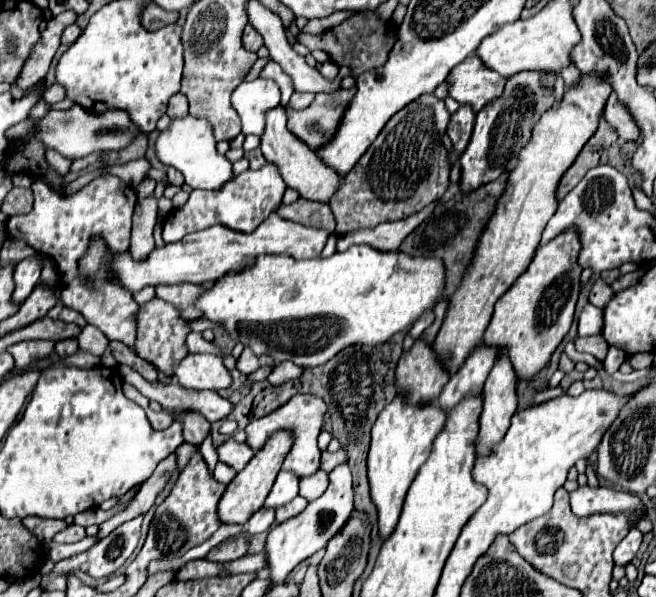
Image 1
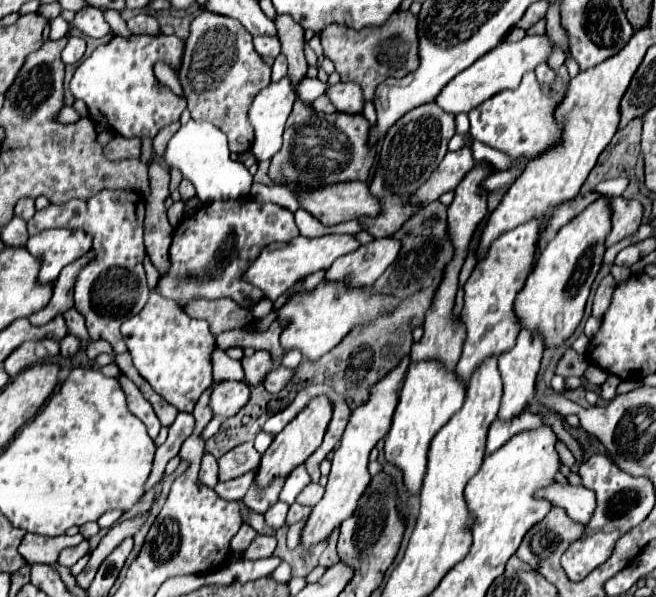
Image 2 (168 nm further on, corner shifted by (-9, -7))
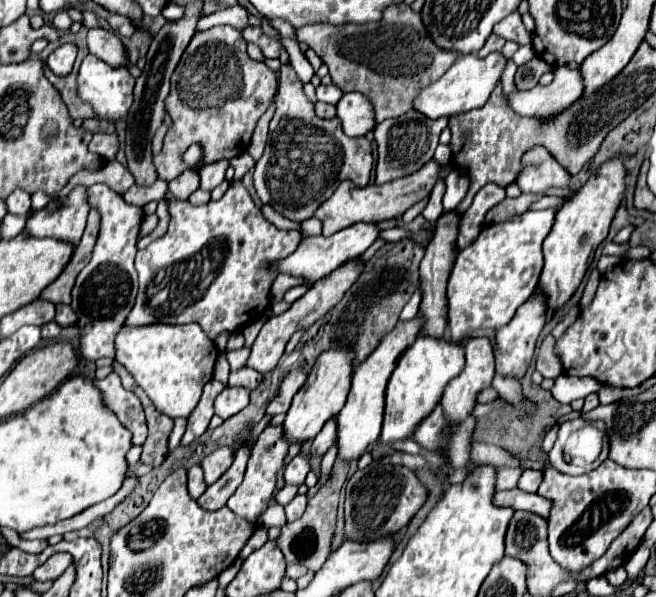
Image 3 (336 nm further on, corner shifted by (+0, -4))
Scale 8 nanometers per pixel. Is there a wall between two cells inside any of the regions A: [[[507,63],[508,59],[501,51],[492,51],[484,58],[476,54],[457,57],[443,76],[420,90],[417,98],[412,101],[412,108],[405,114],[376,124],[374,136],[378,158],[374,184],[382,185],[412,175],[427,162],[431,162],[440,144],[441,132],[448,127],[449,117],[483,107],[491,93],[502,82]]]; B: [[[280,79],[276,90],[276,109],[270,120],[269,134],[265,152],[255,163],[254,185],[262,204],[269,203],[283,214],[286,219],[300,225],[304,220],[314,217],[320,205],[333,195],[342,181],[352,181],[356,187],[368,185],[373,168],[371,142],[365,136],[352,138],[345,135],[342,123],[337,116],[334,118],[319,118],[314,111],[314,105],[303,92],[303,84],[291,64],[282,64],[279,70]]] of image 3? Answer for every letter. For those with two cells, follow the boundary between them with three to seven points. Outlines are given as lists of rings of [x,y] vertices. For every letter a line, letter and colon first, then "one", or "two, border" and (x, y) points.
A: two, border (412, 108), (429, 118), (434, 119), (439, 116), (446, 116), (448, 118)
B: one

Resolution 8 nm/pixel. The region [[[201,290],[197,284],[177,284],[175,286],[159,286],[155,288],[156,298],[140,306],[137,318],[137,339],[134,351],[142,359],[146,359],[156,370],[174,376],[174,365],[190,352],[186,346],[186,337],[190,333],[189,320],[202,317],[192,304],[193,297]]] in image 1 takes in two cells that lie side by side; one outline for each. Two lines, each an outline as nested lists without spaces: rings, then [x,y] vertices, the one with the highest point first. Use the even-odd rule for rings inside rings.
[[[177,284],[175,286],[159,286],[155,288],[156,298],[161,298],[166,303],[171,303],[178,308],[183,320],[197,320],[202,317],[199,310],[192,304],[193,297],[201,290],[197,284]]]
[[[161,298],[152,299],[146,305],[140,306],[137,318],[137,339],[134,351],[142,359],[146,359],[156,370],[164,372],[170,377],[174,376],[174,365],[190,352],[186,346],[186,337],[190,327],[182,319],[178,308],[171,303],[166,303]]]

